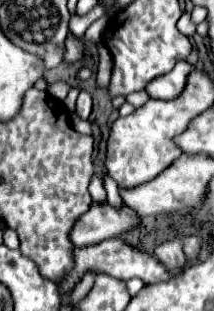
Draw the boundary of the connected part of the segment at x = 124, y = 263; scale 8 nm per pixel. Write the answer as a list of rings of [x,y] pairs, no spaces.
[[[109,238],[105,242],[99,242],[95,246],[85,246],[85,248],[73,248],[73,258],[75,258],[75,266],[61,278],[61,294],[67,294],[69,290],[73,290],[85,274],[109,274],[111,278],[117,280],[129,280],[129,278],[141,278],[145,284],[157,284],[157,282],[165,282],[169,278],[173,278],[165,266],[161,266],[159,260],[155,260],[153,256],[139,252],[131,246],[127,246],[123,240],[119,238]]]

